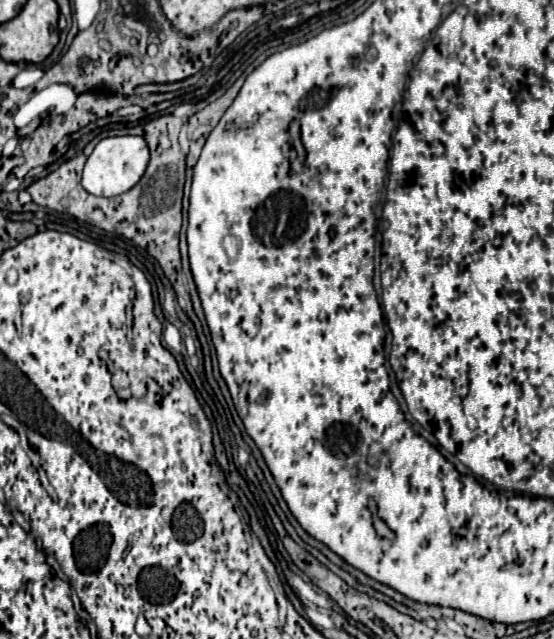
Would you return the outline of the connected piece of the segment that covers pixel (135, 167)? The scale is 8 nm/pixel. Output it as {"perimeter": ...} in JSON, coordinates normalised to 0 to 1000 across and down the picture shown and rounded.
{"perimeter":[[[206,213],[188,216],[177,222],[170,238],[162,241],[152,272],[148,272],[148,291],[170,307],[217,307],[231,300],[260,272],[267,260],[267,228],[260,216],[253,213]]]}

